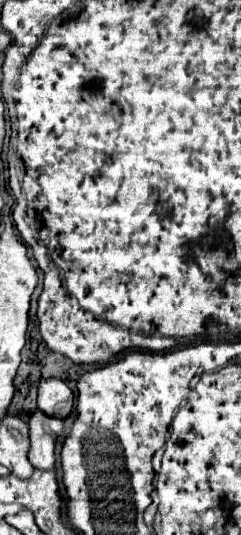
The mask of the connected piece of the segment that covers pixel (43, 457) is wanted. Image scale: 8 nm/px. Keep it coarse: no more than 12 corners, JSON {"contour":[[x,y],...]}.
{"contour":[[39,408],[29,416],[29,462],[55,470],[59,418]]}

